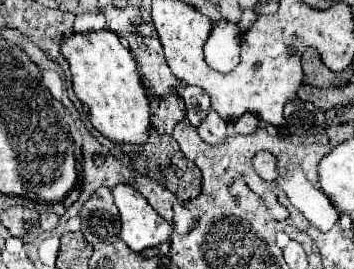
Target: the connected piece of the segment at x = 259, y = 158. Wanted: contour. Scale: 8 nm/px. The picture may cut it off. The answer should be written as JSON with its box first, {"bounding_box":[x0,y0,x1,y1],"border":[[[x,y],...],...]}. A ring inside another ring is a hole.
{"bounding_box":[252,151,278,181],"border":[[[260,151],[254,155],[252,159],[252,165],[254,165],[254,171],[266,179],[266,181],[272,181],[278,177],[278,169],[276,169],[276,157],[272,153],[266,153],[266,151]]]}

